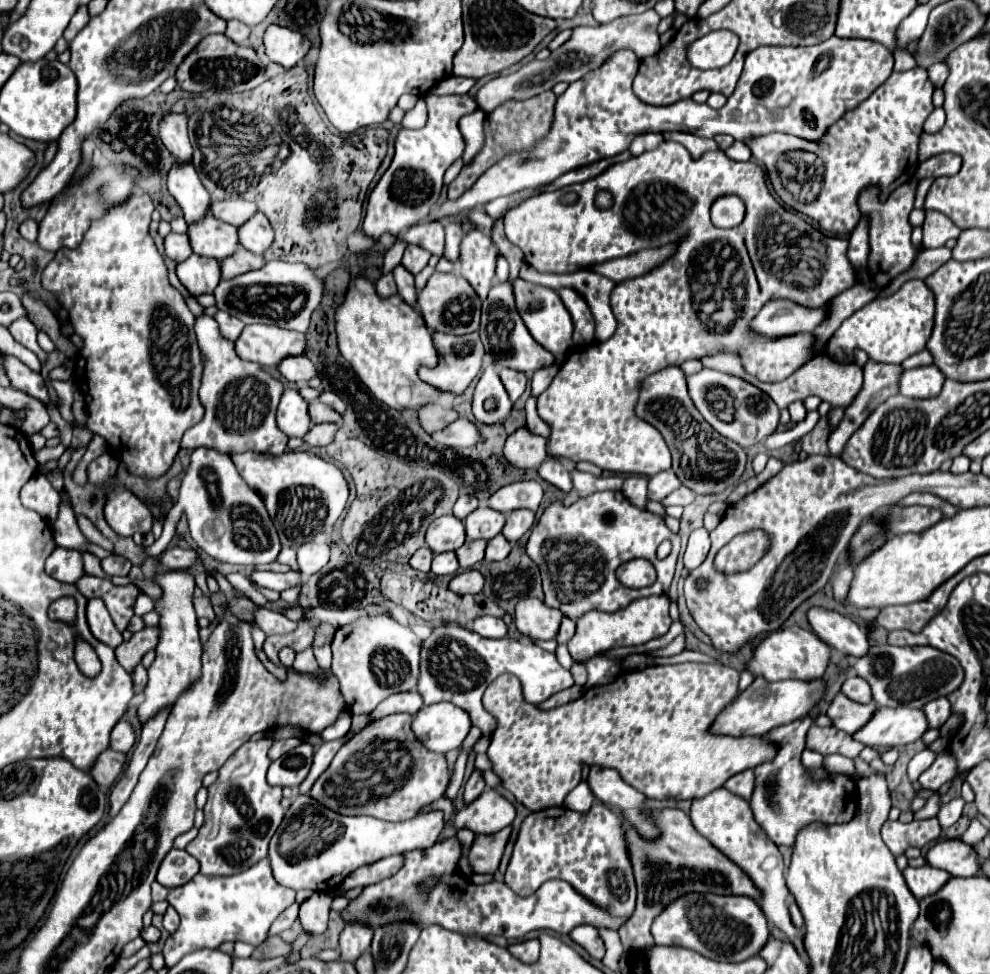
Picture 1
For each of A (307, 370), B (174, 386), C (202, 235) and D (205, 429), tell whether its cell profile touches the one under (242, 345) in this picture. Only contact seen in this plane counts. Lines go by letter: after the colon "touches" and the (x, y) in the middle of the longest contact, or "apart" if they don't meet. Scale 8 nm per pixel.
A: touches (288, 356)
B: apart
C: apart
D: touches (247, 359)

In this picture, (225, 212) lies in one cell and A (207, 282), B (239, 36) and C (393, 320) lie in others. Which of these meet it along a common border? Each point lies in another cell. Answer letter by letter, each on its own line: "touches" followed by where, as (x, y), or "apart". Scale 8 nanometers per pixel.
A: apart
B: apart
C: apart

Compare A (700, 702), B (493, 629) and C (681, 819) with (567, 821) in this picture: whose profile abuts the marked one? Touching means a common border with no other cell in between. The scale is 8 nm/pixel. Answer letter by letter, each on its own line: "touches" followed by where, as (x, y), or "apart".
A: touches (546, 808)
B: apart
C: touches (632, 868)

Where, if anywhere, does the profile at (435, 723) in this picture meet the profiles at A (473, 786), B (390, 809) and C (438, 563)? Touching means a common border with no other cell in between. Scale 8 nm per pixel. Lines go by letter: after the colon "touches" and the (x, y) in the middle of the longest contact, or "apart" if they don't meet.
A: apart
B: touches (421, 742)
C: apart

